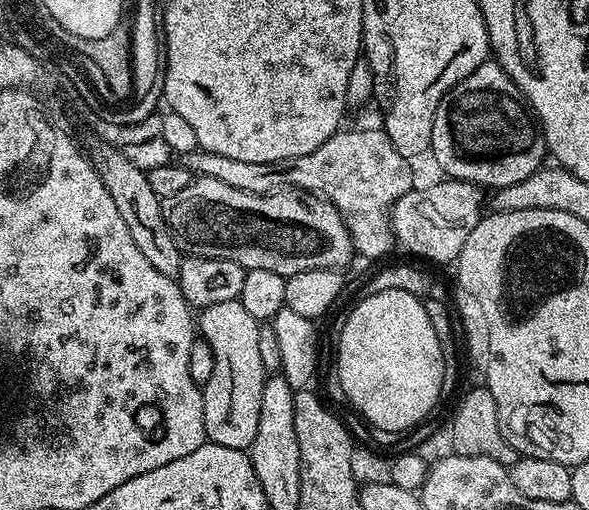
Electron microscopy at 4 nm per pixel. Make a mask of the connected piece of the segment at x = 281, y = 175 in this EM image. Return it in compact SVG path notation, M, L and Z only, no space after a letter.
M381 129L375 131L336 131L325 145L317 145L305 157L282 159L276 163L236 161L234 157L221 157L205 150L192 151L186 156L186 166L196 176L217 177L232 189L245 189L245 193L270 195L272 191L298 189L322 196L338 209L351 234L356 256L379 259L393 248L391 233L391 206L406 191L412 190L412 164L389 141Z

